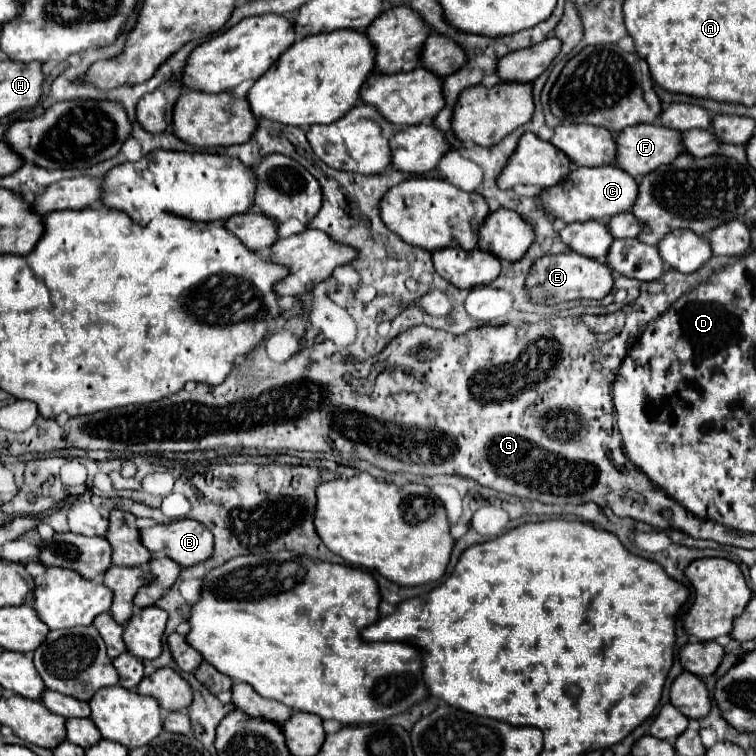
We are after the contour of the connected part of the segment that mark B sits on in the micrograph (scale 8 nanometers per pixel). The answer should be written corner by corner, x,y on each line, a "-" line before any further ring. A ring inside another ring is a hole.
175,520
141,530
141,542
151,554
165,554
183,568
205,562
213,556
213,534
197,520

